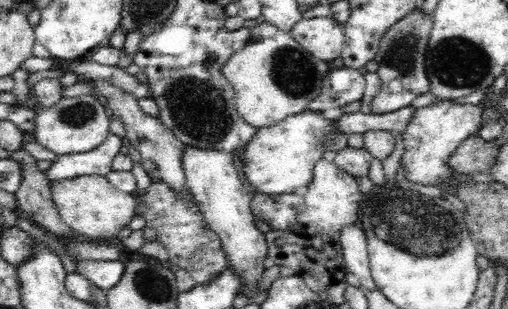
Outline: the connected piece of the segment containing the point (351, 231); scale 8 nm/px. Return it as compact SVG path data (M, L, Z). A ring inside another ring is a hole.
M352 223L340 231L342 255L348 271L360 280L360 288L377 290L376 282L370 271L365 228L359 223Z

